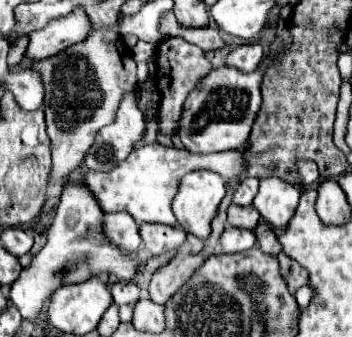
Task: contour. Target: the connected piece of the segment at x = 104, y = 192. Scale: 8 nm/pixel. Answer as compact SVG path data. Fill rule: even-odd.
M159 143L143 145L135 149L127 161L123 161L119 167L115 167L109 173L99 171L87 171L83 175L83 185L93 193L93 197L99 201L99 207L103 211L123 211L131 213L137 223L163 223L163 225L177 225L177 219L171 211L171 201L179 189L179 181L185 173L195 169L209 169L219 173L225 181L237 179L243 169L243 153L241 151L223 151L223 153L211 153L211 155L193 155L187 153L187 149L167 149Z

